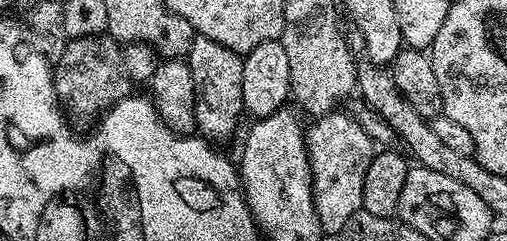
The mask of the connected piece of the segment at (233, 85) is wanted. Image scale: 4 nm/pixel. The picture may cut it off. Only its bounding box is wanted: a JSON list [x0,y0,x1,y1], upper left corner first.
[186,35,246,143]

